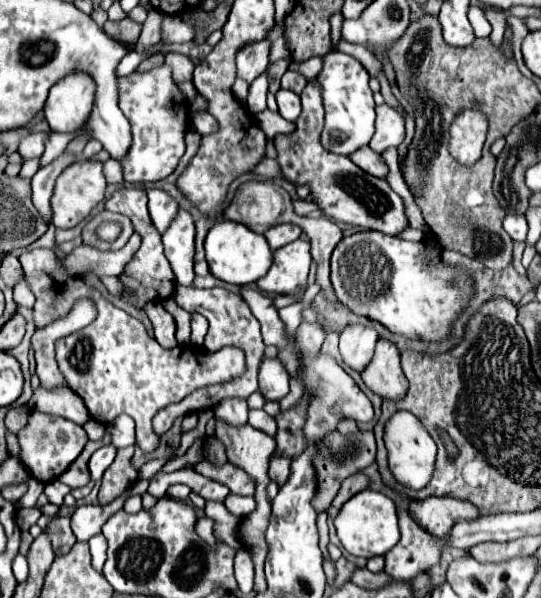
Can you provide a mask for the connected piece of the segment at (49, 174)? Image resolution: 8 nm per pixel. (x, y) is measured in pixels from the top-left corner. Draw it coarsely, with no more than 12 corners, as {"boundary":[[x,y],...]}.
{"boundary":[[60,153],[32,177],[32,201],[50,223],[56,177],[76,159]]}

